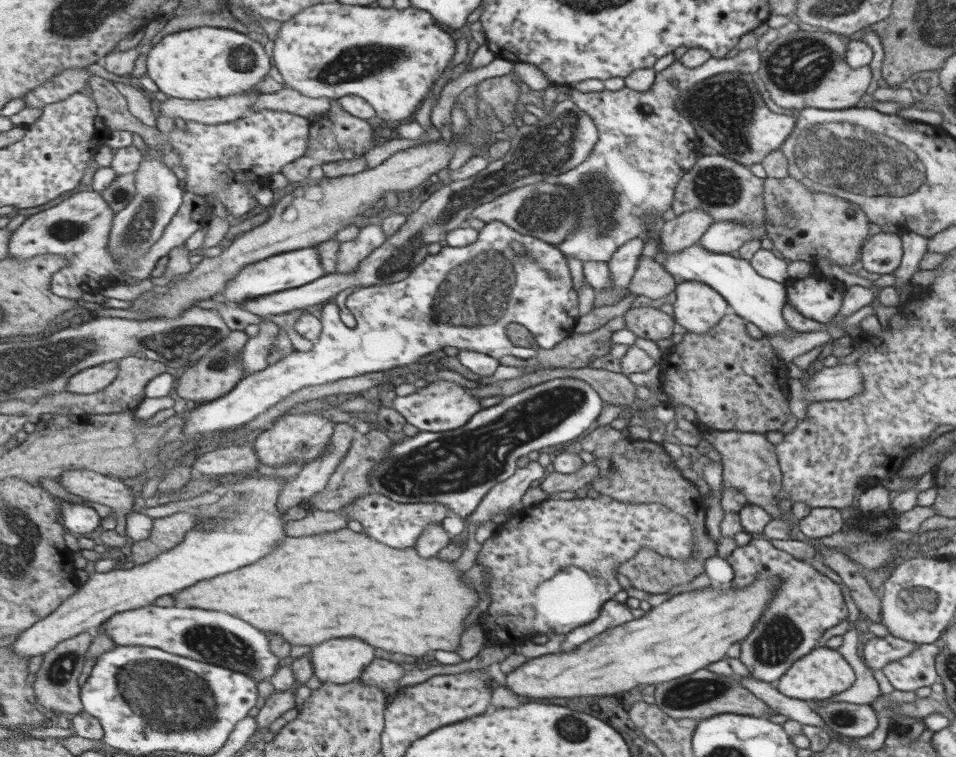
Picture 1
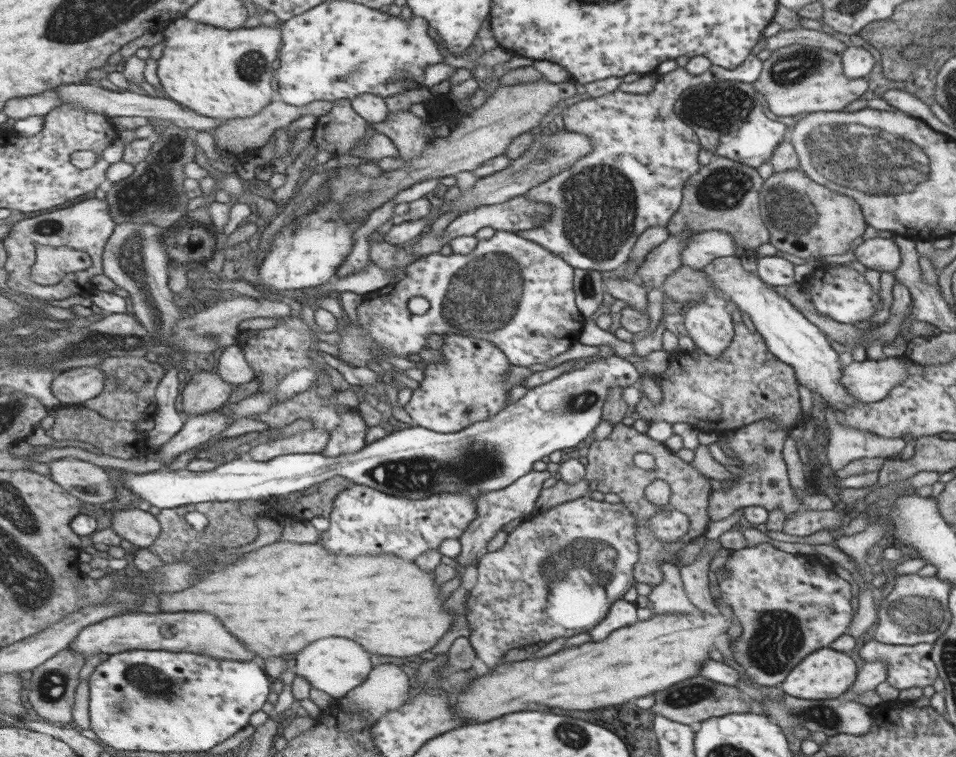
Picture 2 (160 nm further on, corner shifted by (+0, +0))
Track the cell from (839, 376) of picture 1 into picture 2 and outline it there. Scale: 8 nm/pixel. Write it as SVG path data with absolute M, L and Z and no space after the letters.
M887 357L879 361L865 359L861 362L852 361L843 368L844 375L840 378L840 383L850 392L850 395L859 402L871 403L883 400L888 392L900 382L903 382L911 370L916 369L915 364L912 368L911 362L899 357Z

